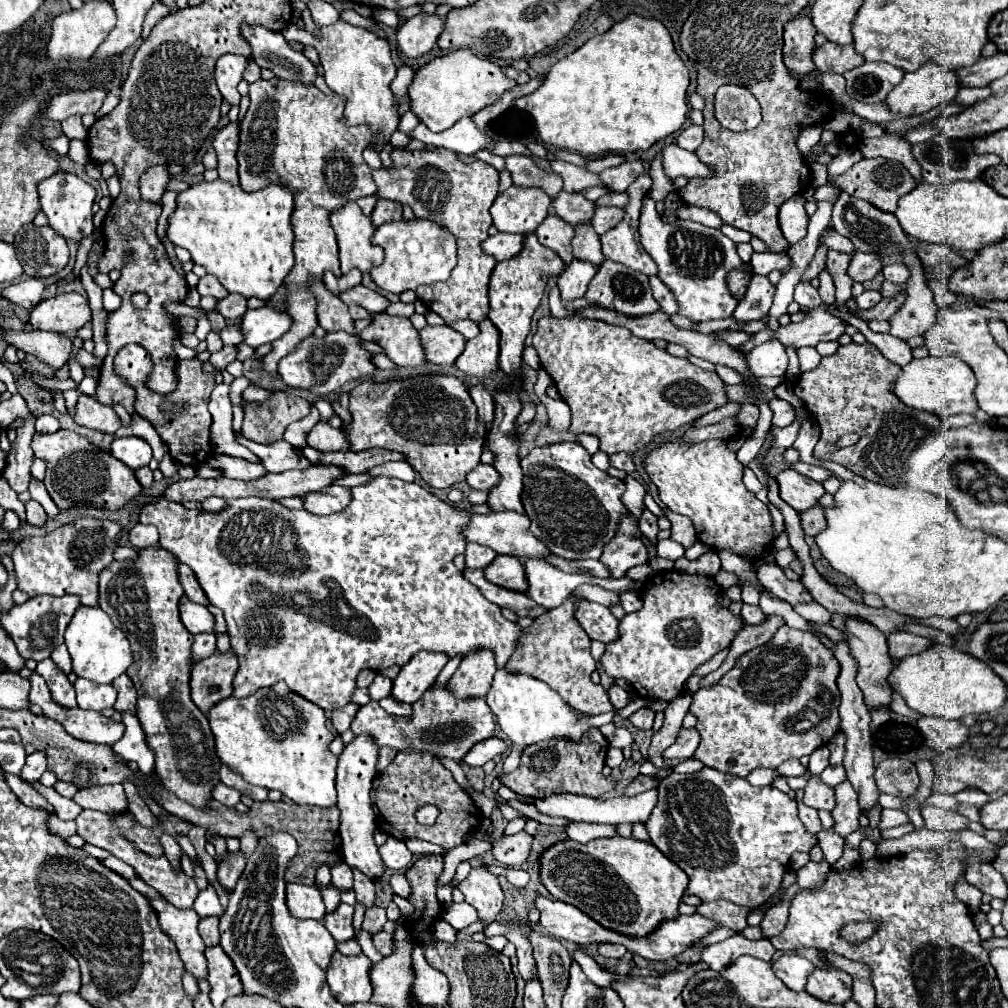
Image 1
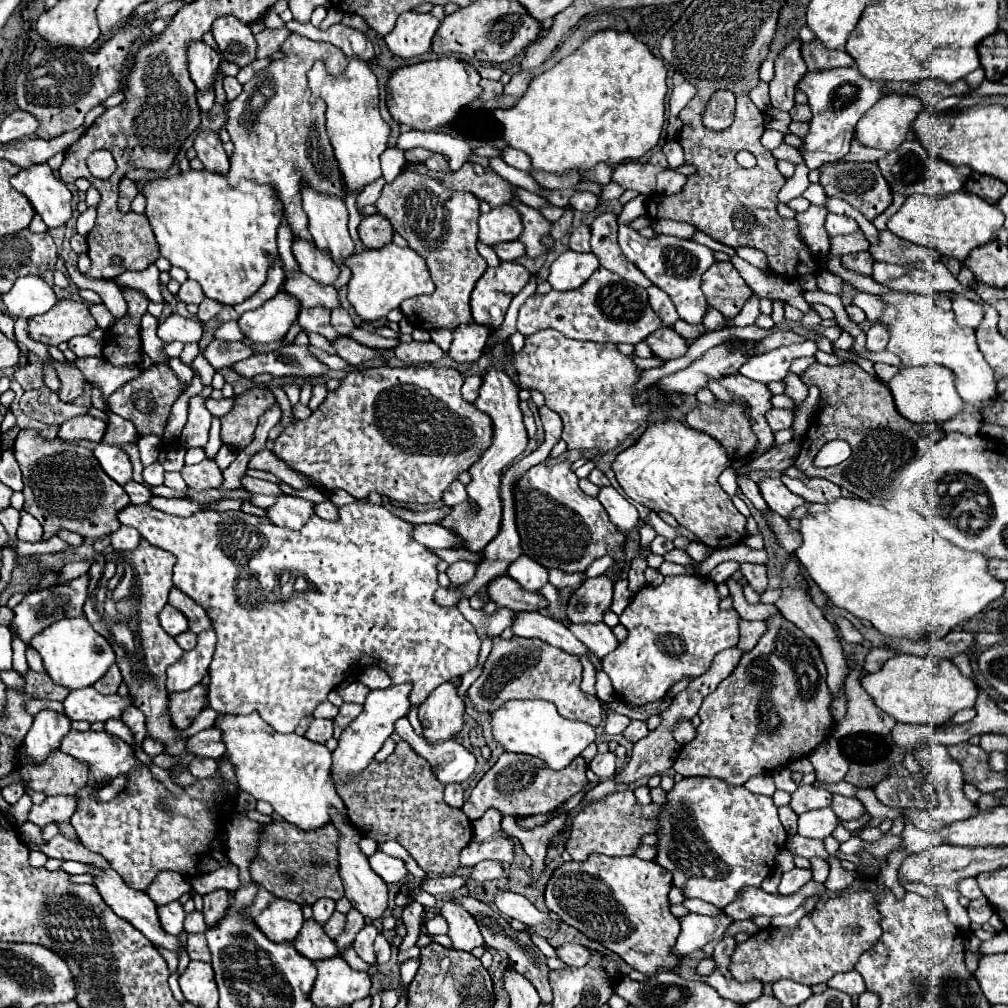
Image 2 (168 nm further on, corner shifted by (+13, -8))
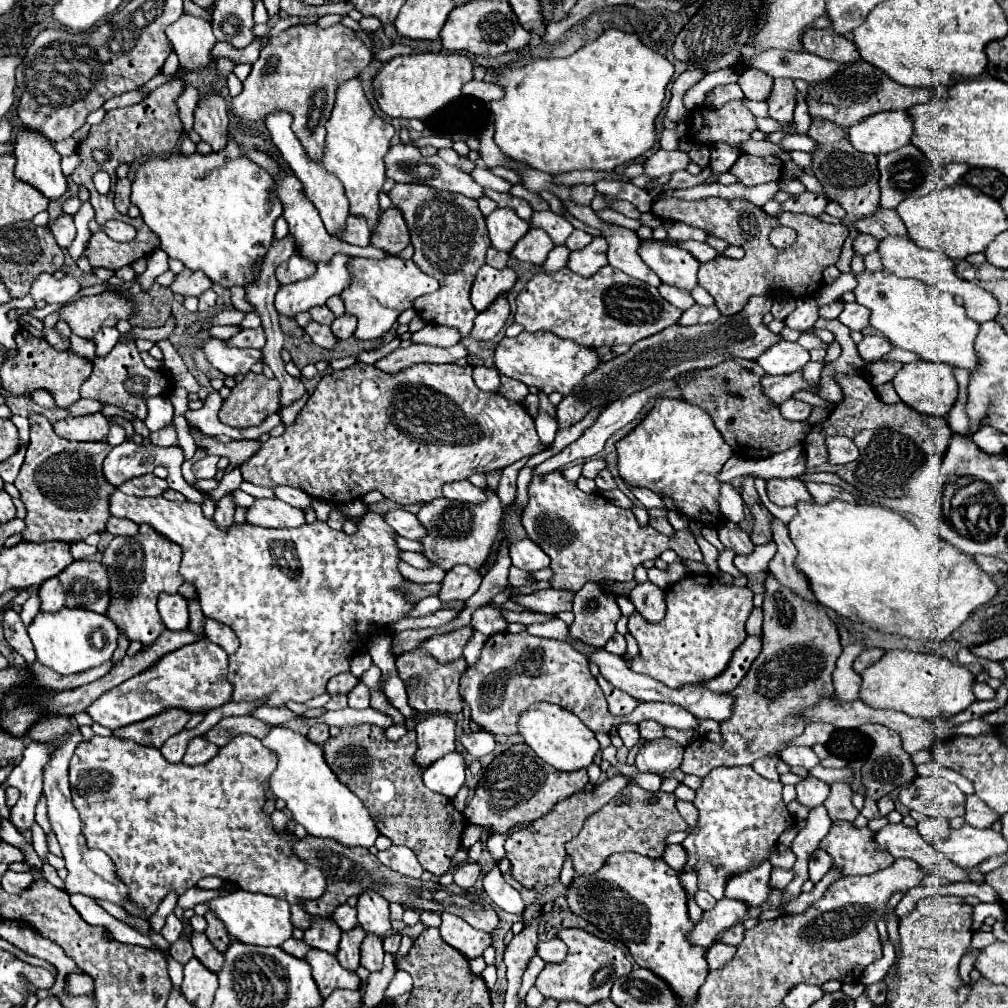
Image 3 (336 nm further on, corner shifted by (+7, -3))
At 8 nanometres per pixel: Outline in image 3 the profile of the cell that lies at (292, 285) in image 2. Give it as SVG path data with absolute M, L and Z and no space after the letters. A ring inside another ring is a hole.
M294 253L288 261L276 267L276 279L280 281L280 285L286 285L286 283L308 279L314 275L314 271L316 271L314 263L308 263L308 259L300 259L300 255Z

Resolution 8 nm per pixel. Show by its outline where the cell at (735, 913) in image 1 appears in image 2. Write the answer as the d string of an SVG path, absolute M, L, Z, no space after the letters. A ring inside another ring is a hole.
M698 898L684 900L682 906L688 908L688 912L696 912L696 914L706 914L706 916L720 916L722 914L720 908L714 908L714 904L704 902L704 900L698 900Z

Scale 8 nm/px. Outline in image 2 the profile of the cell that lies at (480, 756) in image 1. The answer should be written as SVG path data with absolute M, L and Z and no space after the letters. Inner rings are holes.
M406 716L396 722L396 734L406 740L416 754L430 762L436 778L442 784L464 782L476 768L476 756L468 748L464 748L456 740L446 740L436 746L426 744L422 738L416 736Z

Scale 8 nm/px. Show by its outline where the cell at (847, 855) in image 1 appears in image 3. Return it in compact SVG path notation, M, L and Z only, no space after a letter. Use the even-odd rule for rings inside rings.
M888 823L882 827L874 837L876 847L884 847L890 851L894 859L912 859L918 861L920 867L928 869L930 873L954 883L954 881L968 881L966 869L956 867L954 863L946 861L942 855L934 851L930 843L926 843L914 827L906 827L904 823Z

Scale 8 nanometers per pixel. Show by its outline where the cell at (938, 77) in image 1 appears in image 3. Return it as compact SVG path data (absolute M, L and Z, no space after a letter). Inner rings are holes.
M884 111L850 127L848 135L858 151L882 155L910 143L912 119L906 111Z

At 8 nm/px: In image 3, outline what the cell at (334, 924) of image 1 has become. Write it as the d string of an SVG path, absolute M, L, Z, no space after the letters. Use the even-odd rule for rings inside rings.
M348 903L340 905L340 907L334 911L332 919L338 923L338 927L340 927L342 931L350 931L352 927L356 927L356 925L358 925L358 919L356 919L356 909L354 909L354 907L350 907Z

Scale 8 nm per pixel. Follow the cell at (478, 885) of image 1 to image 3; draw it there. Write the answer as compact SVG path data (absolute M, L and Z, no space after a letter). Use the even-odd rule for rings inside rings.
M444 913L442 915L442 925L440 925L440 937L454 947L456 951L460 951L468 961L480 957L484 953L484 949L492 943L490 935L470 927L464 919L458 919L452 913Z

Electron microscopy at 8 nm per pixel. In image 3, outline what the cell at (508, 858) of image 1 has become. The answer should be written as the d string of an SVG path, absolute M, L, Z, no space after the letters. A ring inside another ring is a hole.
M464 863L464 865L460 865L456 871L454 871L454 883L458 885L458 887L462 887L464 891L468 891L474 883L476 883L476 879L480 879L480 865L478 863Z

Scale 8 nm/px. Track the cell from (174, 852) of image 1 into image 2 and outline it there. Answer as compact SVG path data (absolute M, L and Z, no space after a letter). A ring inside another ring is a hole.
M158 872L146 894L156 904L168 904L172 900L178 900L184 892L190 892L190 884L184 876L176 872Z

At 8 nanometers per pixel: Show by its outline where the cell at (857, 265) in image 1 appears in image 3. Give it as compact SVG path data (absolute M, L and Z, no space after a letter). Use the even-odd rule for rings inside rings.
M858 233L858 237L854 239L854 253L858 255L866 255L866 253L872 253L878 249L878 239L872 239L872 235L864 235L864 233Z

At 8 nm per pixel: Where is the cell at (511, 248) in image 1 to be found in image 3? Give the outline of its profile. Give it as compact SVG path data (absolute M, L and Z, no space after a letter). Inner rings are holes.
M530 229L524 239L520 239L512 251L512 255L520 261L530 261L534 265L542 265L548 253L554 249L554 241L544 229Z

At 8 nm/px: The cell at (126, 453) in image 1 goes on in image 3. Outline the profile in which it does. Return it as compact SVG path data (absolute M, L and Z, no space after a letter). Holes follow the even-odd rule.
M124 441L122 445L116 445L112 451L110 451L110 455L106 457L106 461L104 461L104 479L108 479L108 483L112 483L114 487L120 487L124 481L128 481L128 479L132 479L132 477L136 477L136 475L144 475L144 473L152 473L152 469L154 467L158 467L158 465L168 467L168 485L170 487L176 487L178 485L178 489L176 491L180 491L188 501L196 501L196 503L202 503L204 501L204 497L202 497L202 493L200 491L196 491L194 487L190 487L186 481L184 481L184 477L182 477L182 473L180 473L180 465L184 463L184 453L182 453L182 449L180 447L159 447L156 445L152 445L152 443L142 443L142 445L136 445L134 441Z

